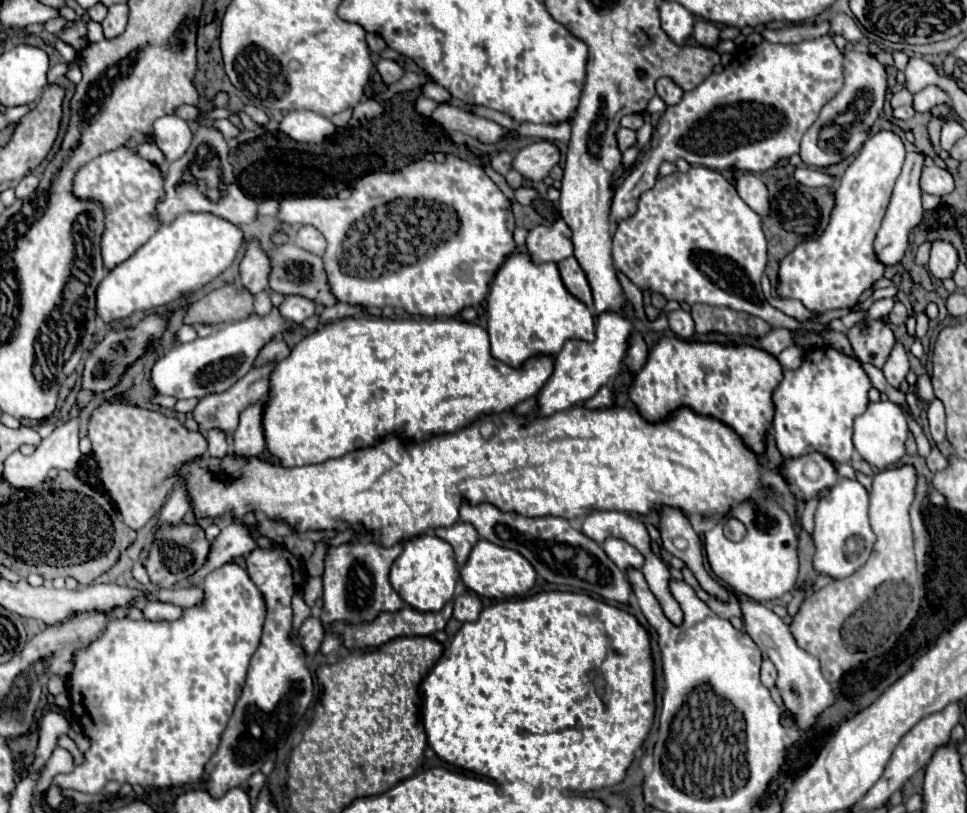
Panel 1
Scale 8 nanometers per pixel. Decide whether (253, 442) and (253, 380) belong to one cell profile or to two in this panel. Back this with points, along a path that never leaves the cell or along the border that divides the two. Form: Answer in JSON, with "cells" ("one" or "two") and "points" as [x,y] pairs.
{"cells":"two","points":[[232,435],[237,429],[241,412],[245,411],[245,408],[248,408],[251,404],[256,404],[259,400],[266,398]]}

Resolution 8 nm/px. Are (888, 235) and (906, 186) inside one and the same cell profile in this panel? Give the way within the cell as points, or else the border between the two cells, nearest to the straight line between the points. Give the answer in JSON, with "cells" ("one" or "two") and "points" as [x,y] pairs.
{"cells":"one","points":[[895,211]]}

